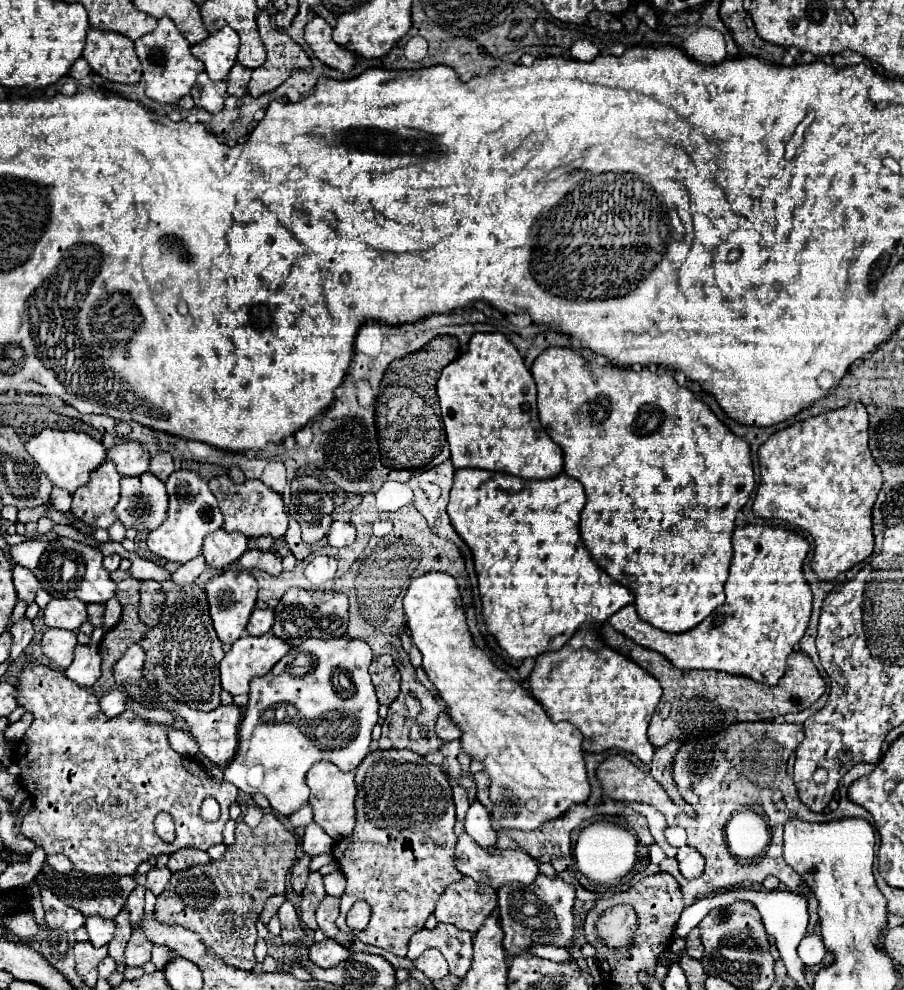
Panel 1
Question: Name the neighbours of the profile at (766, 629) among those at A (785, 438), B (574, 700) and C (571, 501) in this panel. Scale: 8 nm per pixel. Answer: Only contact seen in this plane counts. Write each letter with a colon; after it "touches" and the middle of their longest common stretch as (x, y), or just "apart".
A: touches (802, 532)
B: apart
C: touches (620, 609)

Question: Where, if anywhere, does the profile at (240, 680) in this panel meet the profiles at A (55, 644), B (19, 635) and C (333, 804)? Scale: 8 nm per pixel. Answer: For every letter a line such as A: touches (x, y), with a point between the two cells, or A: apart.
A: apart
B: apart
C: apart

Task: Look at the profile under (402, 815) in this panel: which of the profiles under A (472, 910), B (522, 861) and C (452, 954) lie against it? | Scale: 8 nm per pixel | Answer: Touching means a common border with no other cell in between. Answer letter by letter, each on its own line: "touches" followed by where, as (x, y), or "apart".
A: touches (443, 891)
B: touches (454, 858)
C: touches (409, 940)

